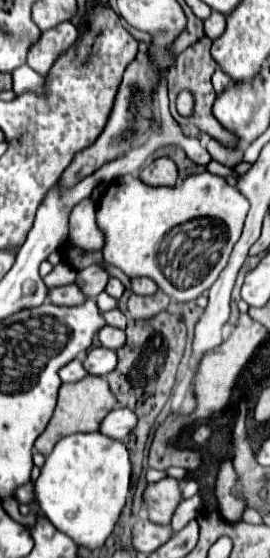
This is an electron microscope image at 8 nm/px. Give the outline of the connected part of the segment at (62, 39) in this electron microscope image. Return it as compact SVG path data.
M65 21L55 29L41 33L41 39L37 39L37 43L29 47L27 65L39 75L45 75L45 71L51 69L59 53L67 49L75 39L77 39L77 27L71 21Z

